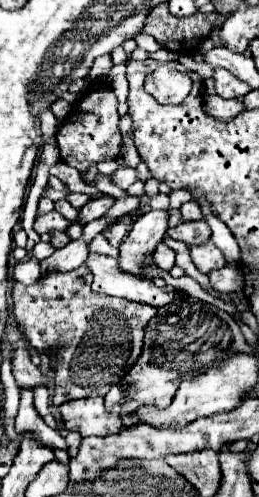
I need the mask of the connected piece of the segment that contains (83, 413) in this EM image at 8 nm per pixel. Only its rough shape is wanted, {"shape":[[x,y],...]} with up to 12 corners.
{"shape":[[104,398],[60,406],[62,428],[82,438],[122,432],[118,412]]}

